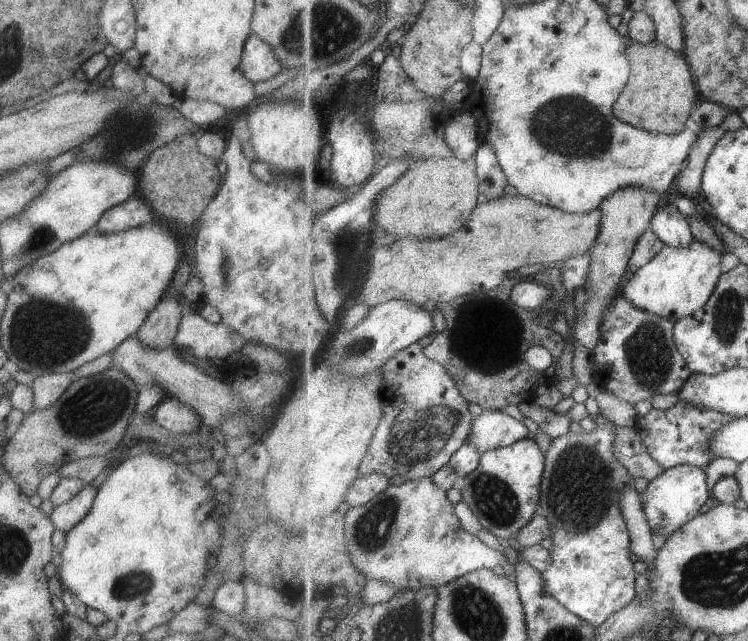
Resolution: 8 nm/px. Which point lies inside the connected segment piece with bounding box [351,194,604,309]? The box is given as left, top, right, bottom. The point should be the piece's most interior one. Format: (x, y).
(504, 235)

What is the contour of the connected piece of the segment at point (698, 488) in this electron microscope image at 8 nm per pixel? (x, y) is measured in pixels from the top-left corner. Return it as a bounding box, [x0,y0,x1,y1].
[643,464,712,540]

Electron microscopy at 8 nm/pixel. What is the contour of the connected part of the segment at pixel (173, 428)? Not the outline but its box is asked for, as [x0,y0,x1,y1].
[152,395,202,435]

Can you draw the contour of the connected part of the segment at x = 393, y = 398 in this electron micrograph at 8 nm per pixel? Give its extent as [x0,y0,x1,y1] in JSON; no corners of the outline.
[361,344,476,481]

